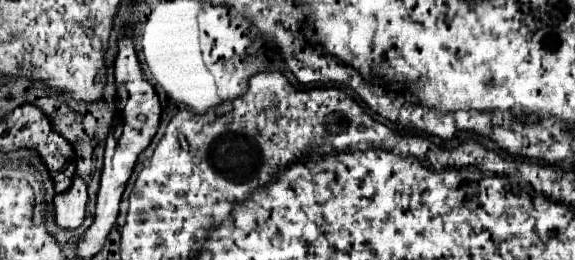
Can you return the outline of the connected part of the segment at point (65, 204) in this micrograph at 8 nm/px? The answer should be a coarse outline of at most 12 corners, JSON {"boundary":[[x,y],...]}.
{"boundary":[[82,178],[54,196],[54,222],[74,230],[84,222],[88,192]]}

